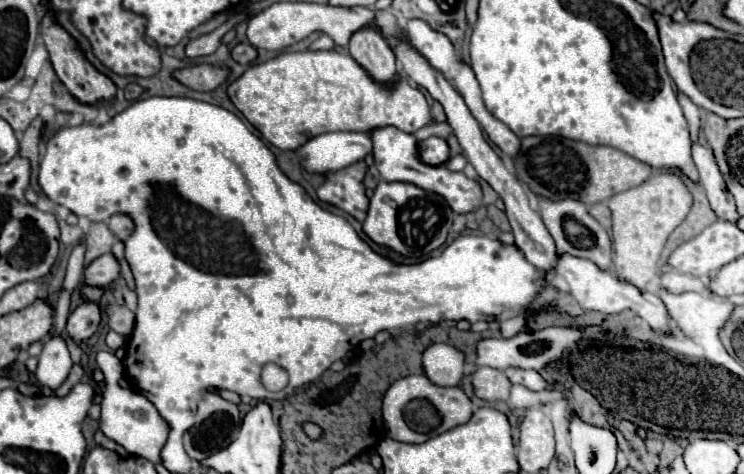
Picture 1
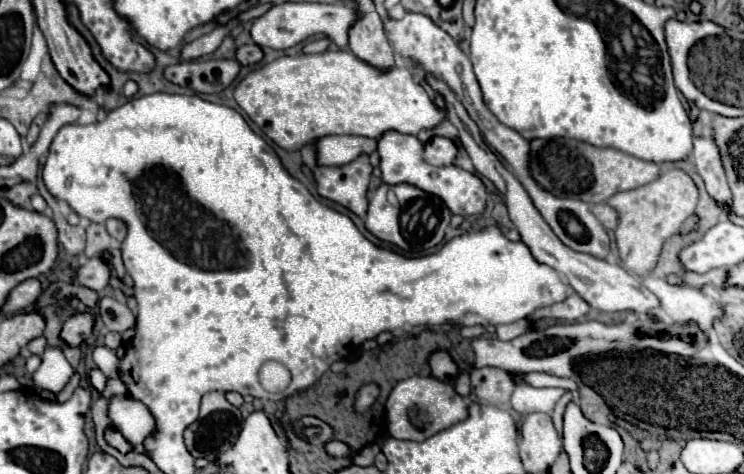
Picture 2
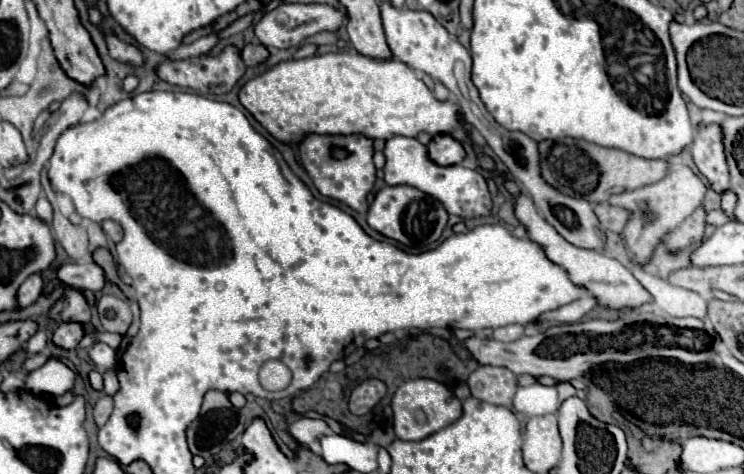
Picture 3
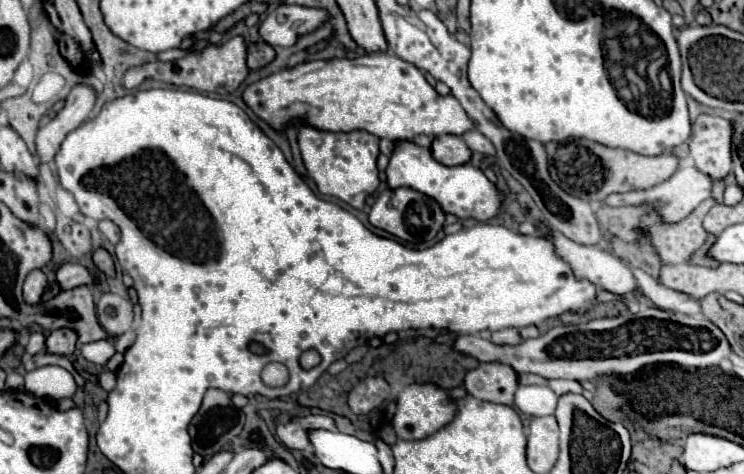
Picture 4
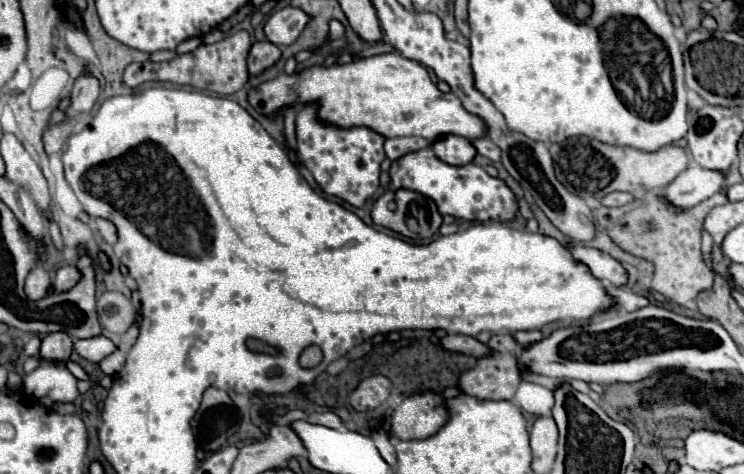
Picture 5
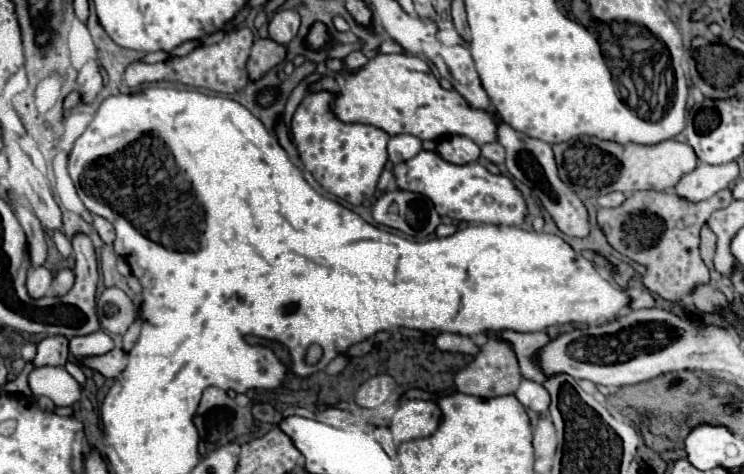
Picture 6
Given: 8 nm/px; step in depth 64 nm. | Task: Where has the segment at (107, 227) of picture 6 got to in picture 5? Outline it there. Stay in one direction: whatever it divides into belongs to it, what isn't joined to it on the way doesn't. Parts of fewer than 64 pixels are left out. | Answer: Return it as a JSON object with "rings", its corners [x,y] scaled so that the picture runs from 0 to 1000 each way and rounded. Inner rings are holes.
{"rings":[[[129,460],[129,477],[132,477],[132,489],[134,498],[145,511],[145,515],[153,515],[156,511],[156,481],[148,464],[140,464],[140,460]]]}

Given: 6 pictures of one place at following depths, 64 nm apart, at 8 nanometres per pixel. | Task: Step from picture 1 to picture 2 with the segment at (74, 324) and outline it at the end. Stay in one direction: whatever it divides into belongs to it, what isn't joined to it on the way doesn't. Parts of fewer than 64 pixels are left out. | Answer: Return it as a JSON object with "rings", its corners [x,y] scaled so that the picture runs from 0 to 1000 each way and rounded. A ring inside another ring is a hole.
{"rings":[[[105,658],[97,662],[86,684],[83,684],[83,700],[81,713],[91,726],[91,730],[108,730],[124,700],[124,684],[126,684],[126,667],[121,658]]]}

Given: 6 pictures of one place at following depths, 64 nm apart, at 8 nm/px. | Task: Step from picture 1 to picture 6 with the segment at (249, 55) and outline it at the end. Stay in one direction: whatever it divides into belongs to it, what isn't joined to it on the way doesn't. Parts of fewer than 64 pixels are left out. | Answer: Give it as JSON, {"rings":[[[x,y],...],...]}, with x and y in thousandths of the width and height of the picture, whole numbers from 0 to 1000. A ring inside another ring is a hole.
{"rings":[[[349,80],[341,89],[333,122],[333,160],[336,169],[352,165],[360,148],[376,135],[384,122],[384,97],[371,93],[363,80]]]}

